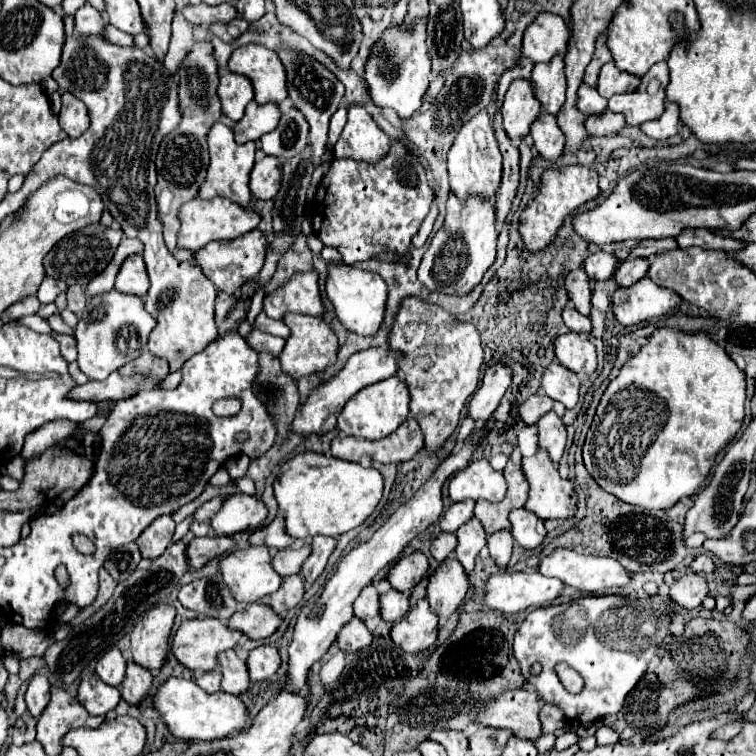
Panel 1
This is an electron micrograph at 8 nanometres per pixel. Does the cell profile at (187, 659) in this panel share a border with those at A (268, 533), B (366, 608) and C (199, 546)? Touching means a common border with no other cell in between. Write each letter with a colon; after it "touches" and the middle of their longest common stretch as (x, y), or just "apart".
A: apart
B: apart
C: apart

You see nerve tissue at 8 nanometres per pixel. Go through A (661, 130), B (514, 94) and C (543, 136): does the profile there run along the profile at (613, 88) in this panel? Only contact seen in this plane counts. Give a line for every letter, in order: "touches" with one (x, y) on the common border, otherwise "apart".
A: apart
B: apart
C: apart

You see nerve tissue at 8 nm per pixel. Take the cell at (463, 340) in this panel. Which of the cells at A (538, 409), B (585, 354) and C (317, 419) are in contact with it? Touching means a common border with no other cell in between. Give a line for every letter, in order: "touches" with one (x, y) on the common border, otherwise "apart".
A: apart
B: apart
C: touches (401, 357)

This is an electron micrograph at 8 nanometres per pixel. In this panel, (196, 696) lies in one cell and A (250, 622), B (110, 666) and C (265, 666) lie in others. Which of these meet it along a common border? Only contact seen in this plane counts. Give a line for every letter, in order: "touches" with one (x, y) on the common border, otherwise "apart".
A: apart
B: apart
C: apart

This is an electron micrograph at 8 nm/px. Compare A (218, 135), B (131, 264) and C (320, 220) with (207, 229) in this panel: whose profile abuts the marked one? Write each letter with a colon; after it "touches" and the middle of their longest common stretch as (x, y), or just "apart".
A: touches (225, 198)
B: apart
C: apart

